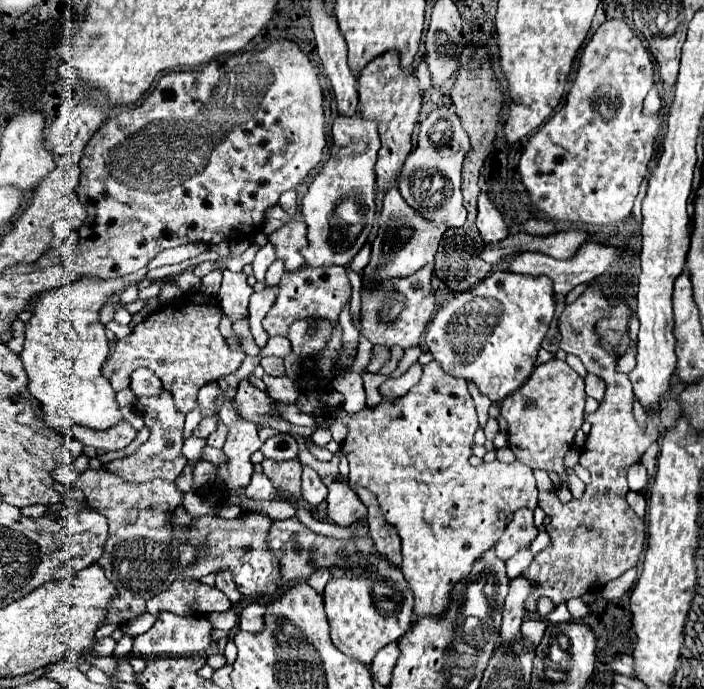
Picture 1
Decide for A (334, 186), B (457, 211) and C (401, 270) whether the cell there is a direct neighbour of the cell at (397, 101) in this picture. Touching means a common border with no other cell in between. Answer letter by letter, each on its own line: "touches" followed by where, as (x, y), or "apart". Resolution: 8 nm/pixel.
A: touches (377, 154)
B: touches (402, 168)
C: touches (386, 195)

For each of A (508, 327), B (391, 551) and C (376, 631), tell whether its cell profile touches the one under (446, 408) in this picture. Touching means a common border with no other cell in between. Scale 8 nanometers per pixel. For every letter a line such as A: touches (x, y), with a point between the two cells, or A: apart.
A: touches (448, 375)
B: touches (383, 517)
C: touches (411, 593)

